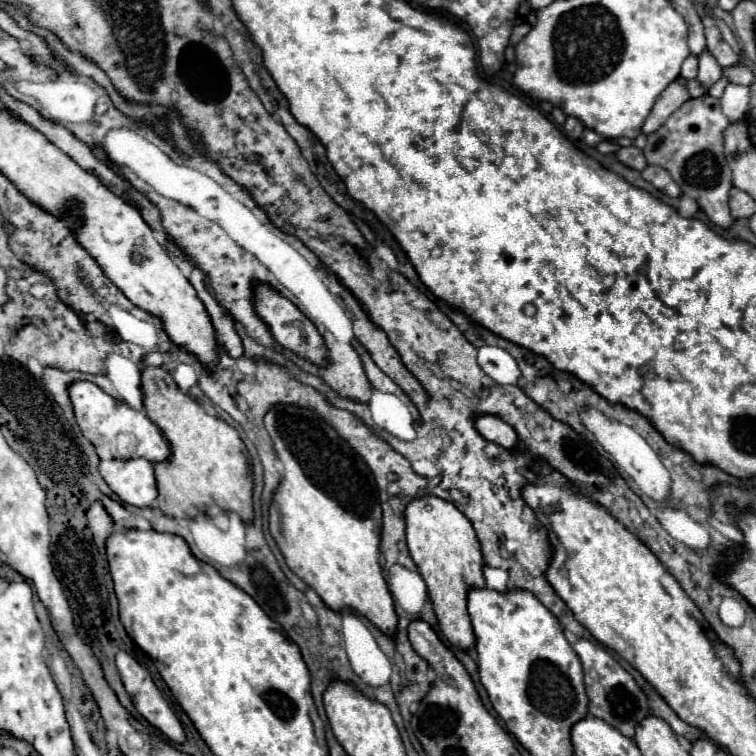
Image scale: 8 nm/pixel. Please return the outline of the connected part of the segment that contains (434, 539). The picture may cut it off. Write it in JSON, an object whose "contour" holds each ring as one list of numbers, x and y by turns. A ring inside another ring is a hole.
{"contour":[[434,495,412,499,406,505,404,515,408,549,428,587,428,597,432,601,440,629,452,645,468,649,474,645,474,631,466,611,466,595,474,587,484,587,484,559,474,529,466,515,454,503]]}

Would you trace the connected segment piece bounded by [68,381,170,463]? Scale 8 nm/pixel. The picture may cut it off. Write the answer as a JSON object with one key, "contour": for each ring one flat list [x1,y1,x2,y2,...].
{"contour":[[72,381,68,385,68,395,74,407,76,423,82,435,96,447,100,459,132,459,144,457,152,463,168,457,168,443,160,429,146,417,144,411,132,409,130,405,110,397,96,383]]}

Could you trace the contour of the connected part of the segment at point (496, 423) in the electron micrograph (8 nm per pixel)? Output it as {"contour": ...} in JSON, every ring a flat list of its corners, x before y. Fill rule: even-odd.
{"contour":[[476,415,474,427,486,441,492,441,504,449,518,447,518,433,496,415]]}

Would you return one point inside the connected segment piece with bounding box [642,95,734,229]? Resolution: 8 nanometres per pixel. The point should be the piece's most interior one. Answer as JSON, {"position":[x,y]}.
{"position":[690,145]}

